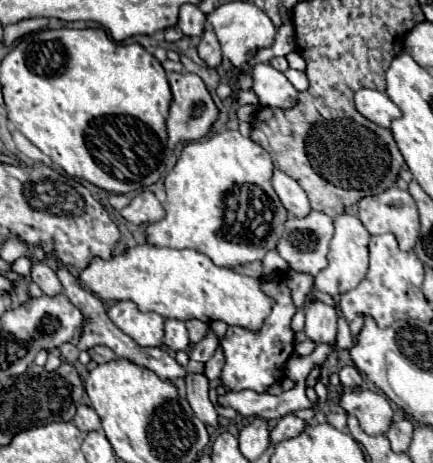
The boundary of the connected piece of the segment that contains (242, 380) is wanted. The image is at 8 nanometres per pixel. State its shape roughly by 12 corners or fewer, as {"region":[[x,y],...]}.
{"region":[[286,277],[264,281],[276,307],[262,331],[230,327],[220,379],[266,393],[294,353]]}

